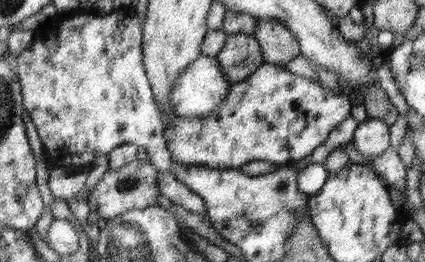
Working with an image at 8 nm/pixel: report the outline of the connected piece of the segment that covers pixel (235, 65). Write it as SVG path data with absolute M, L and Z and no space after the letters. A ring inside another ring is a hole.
M246 33L227 35L216 60L231 84L248 78L264 63L258 41Z

